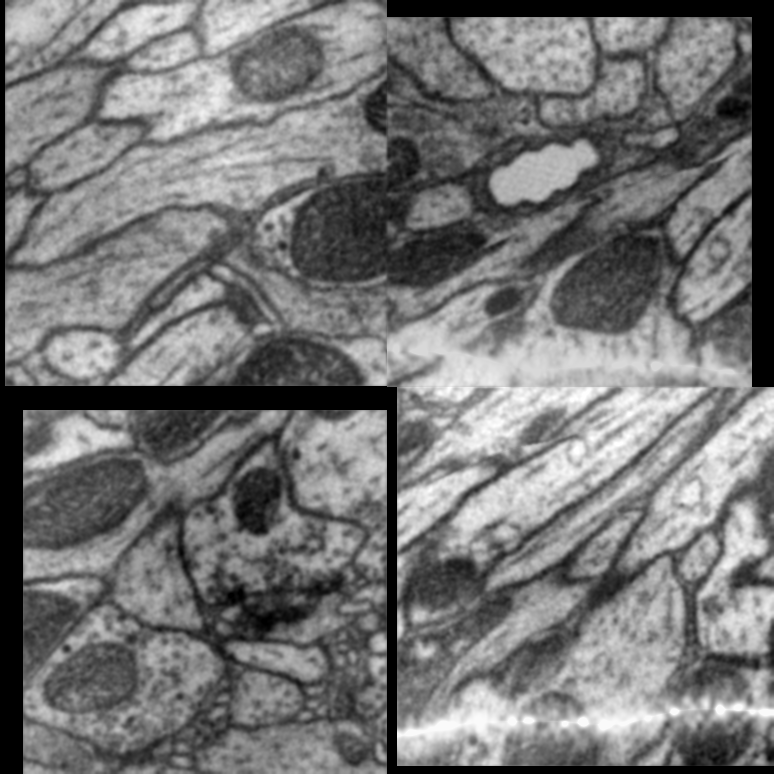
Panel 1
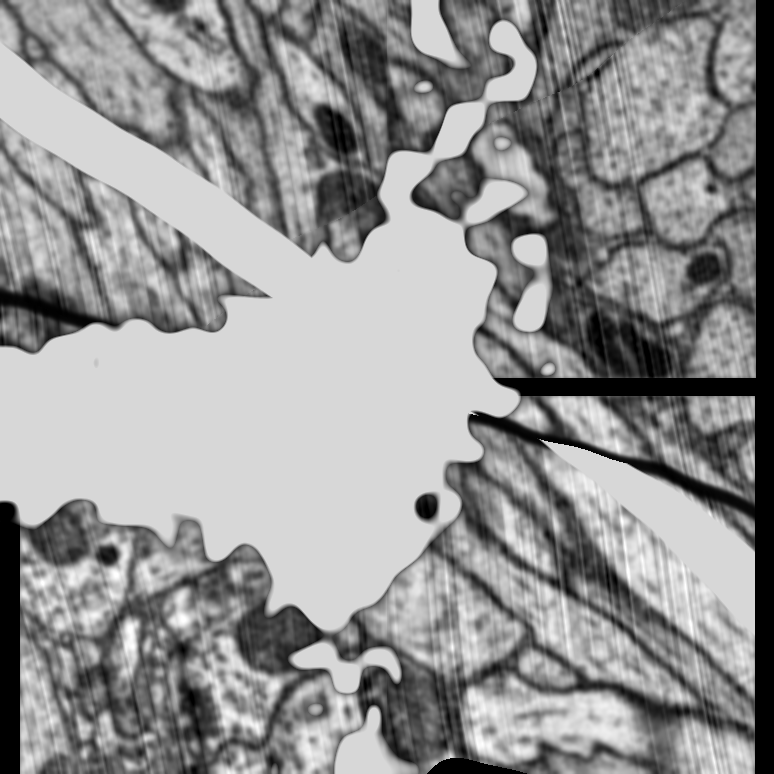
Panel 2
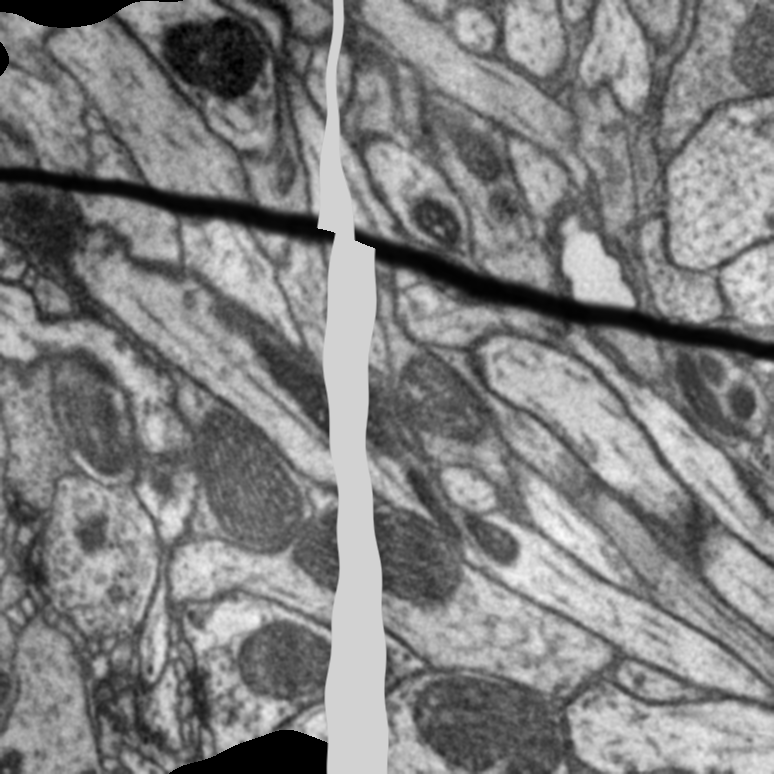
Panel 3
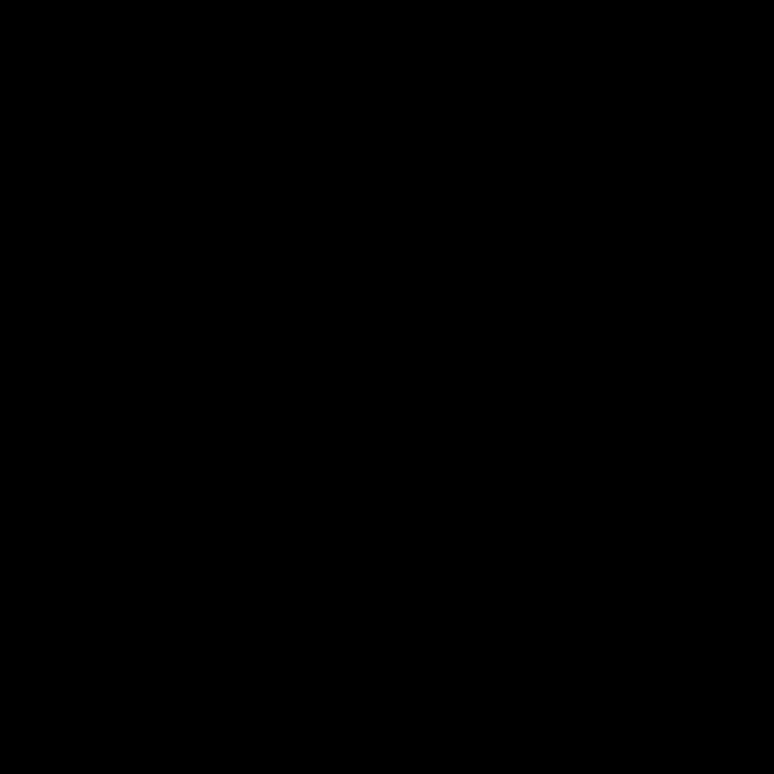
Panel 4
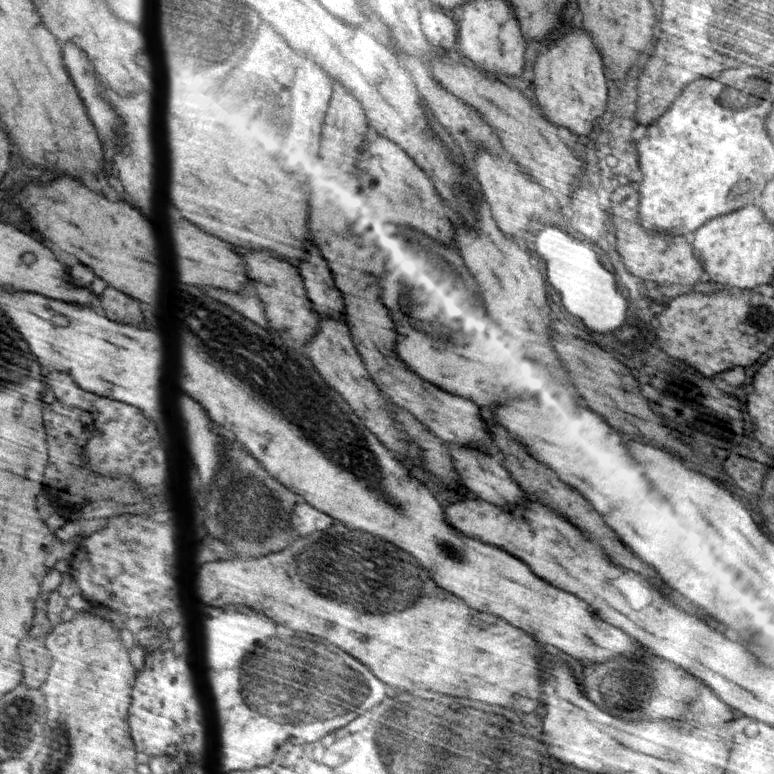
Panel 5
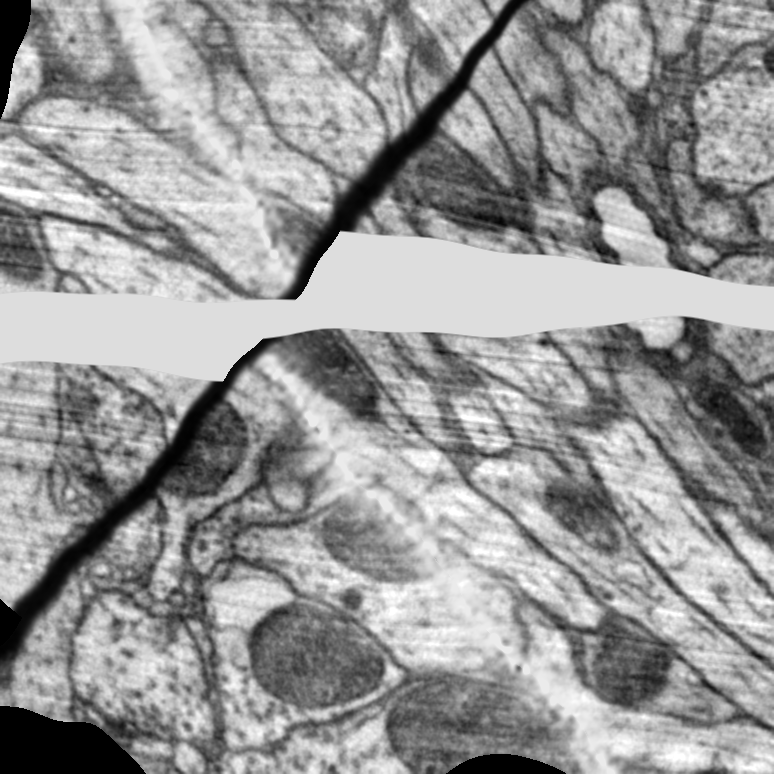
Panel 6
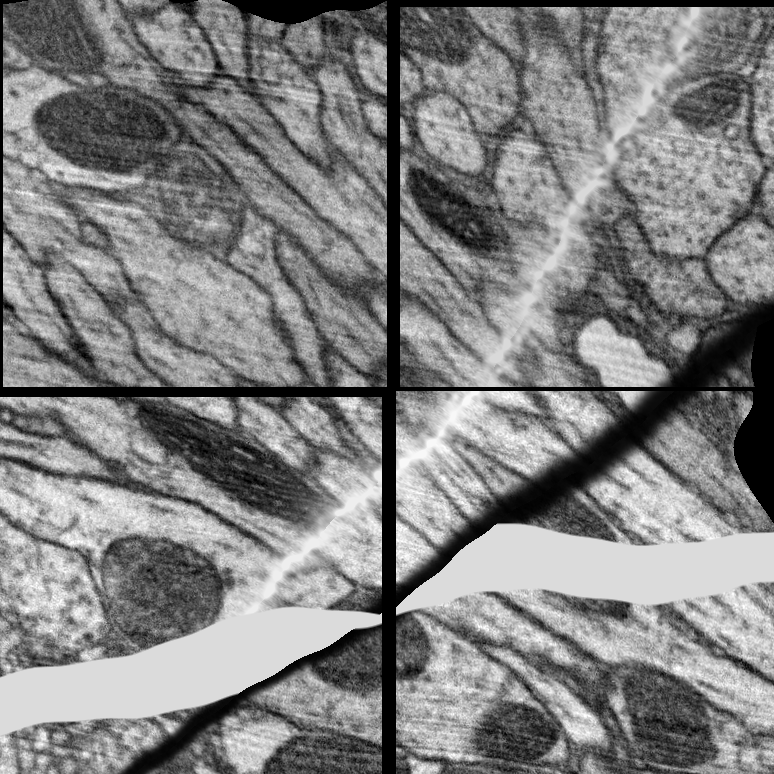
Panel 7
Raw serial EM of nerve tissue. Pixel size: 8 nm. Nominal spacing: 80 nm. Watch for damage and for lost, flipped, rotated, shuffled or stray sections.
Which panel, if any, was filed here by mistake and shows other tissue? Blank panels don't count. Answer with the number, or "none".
none

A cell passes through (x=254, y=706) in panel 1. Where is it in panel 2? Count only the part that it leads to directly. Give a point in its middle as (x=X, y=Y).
(x=95, y=691)

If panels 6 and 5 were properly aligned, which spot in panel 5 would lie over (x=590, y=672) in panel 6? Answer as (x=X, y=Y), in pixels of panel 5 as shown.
(x=596, y=692)

